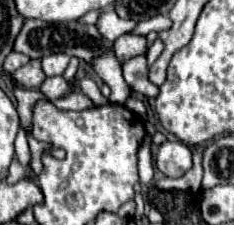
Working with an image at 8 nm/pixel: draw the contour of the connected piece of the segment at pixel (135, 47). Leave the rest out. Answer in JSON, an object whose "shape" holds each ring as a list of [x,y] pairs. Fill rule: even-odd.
{"shape":[[[122,34],[110,48],[114,48],[118,60],[122,62],[122,60],[126,60],[126,56],[134,56],[134,52],[146,52],[146,38]]]}

